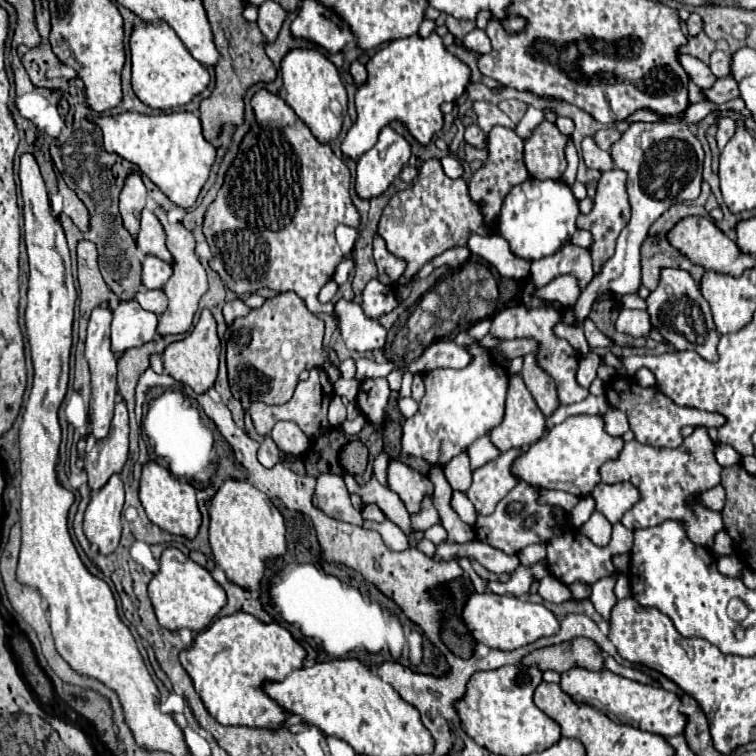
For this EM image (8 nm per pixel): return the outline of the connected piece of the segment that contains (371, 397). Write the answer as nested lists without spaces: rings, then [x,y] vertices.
[[[365,379],[359,389],[359,409],[367,417],[367,421],[375,423],[377,427],[385,421],[385,407],[389,401],[389,385],[387,379]]]

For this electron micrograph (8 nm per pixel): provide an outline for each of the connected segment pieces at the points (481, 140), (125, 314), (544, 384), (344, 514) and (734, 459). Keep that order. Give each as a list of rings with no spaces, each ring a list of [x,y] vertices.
[[[469,125],[465,129],[465,143],[477,147],[477,149],[483,149],[487,147],[487,135],[479,129],[479,125]]]
[[[123,301],[113,313],[111,323],[111,351],[121,357],[131,347],[141,347],[149,343],[157,333],[157,315],[141,309],[133,301]]]
[[[525,355],[523,359],[525,359],[525,363],[523,363],[521,377],[525,381],[525,387],[531,391],[533,399],[537,401],[539,409],[543,411],[543,415],[545,417],[551,417],[553,411],[559,407],[555,383],[553,383],[553,379],[547,373],[543,373],[535,365],[535,357],[533,355]]]
[[[323,473],[317,477],[315,485],[315,507],[327,513],[331,519],[339,519],[351,525],[363,525],[361,511],[351,505],[349,491],[345,489],[343,477],[333,473]]]
[[[719,445],[717,447],[717,461],[719,461],[721,467],[737,465],[741,461],[741,455],[731,445]]]

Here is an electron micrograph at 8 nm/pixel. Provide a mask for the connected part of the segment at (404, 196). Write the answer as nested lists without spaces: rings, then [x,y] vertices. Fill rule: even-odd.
[[[429,159],[421,165],[413,185],[391,197],[379,221],[379,235],[387,241],[387,249],[407,261],[405,279],[415,277],[427,261],[445,249],[467,245],[471,233],[489,235],[491,229],[485,227],[479,207],[471,201],[467,183],[463,179],[449,179],[439,159]]]

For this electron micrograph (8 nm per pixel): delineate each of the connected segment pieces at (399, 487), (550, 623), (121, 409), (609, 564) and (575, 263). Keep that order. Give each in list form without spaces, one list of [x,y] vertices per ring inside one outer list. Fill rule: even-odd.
[[[399,459],[389,461],[387,487],[399,495],[409,513],[417,513],[425,495],[433,495],[433,483],[427,475],[417,473]]]
[[[473,593],[465,603],[463,621],[479,643],[501,651],[513,651],[517,647],[535,643],[541,637],[559,633],[559,621],[545,605],[531,603],[525,599],[521,601],[519,597],[511,597],[511,595]]]
[[[125,401],[115,405],[115,417],[111,421],[111,431],[105,439],[97,441],[93,449],[85,453],[85,473],[89,477],[89,487],[101,489],[113,473],[121,473],[129,455],[129,413]]]
[[[621,523],[613,525],[613,535],[611,541],[605,547],[597,547],[591,539],[587,539],[583,533],[579,531],[567,531],[565,535],[555,537],[555,541],[547,543],[547,567],[551,571],[551,575],[555,579],[559,579],[565,585],[571,585],[575,581],[583,581],[593,585],[595,581],[609,577],[615,573],[613,567],[613,555],[621,555],[621,553],[629,553],[633,546],[633,531],[629,531],[627,527],[623,527]]]
[[[569,243],[561,251],[549,257],[531,261],[529,277],[535,287],[543,287],[561,275],[573,275],[579,283],[579,289],[583,291],[591,283],[591,277],[593,277],[593,265],[591,265],[589,251]]]

